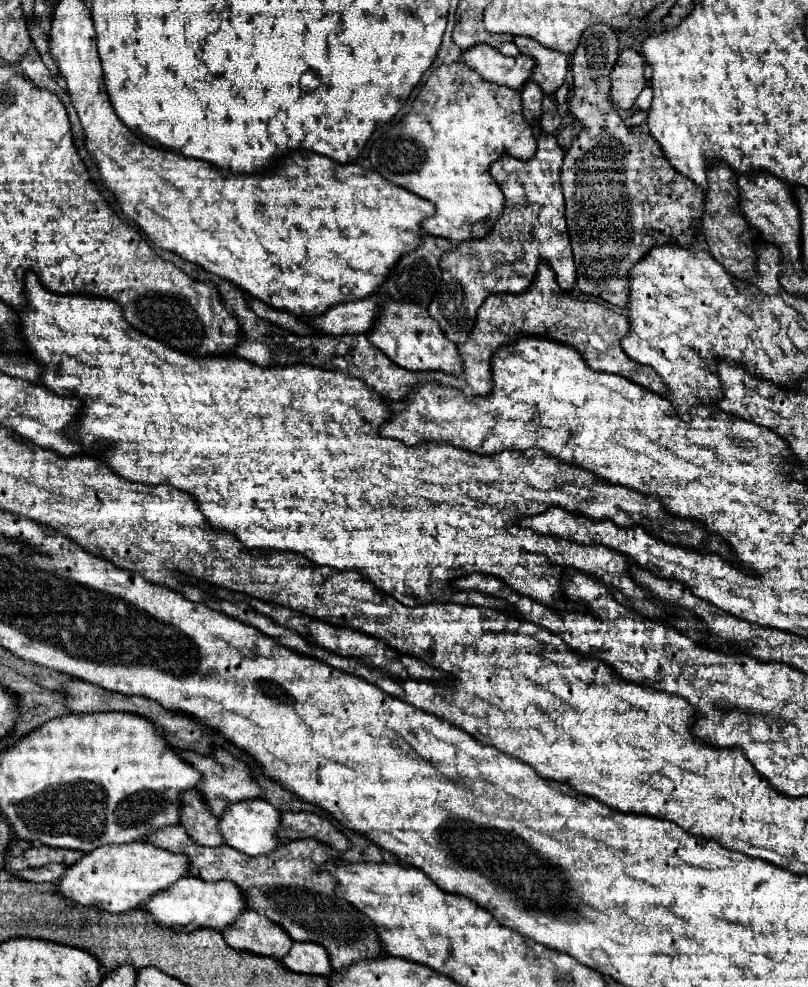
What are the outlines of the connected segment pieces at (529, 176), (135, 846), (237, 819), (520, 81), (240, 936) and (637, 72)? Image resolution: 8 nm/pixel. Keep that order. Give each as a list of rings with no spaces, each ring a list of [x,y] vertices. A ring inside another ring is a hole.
[[[533,126],[537,138],[537,154],[533,160],[523,162],[509,154],[503,154],[491,166],[491,176],[499,182],[507,208],[503,216],[497,220],[491,234],[483,240],[461,242],[455,252],[445,252],[441,258],[443,270],[443,290],[429,304],[429,314],[439,322],[439,328],[453,344],[463,344],[477,318],[479,306],[485,302],[489,294],[515,294],[525,292],[531,286],[539,262],[547,262],[557,278],[557,284],[563,292],[571,292],[575,288],[575,262],[571,254],[569,234],[565,226],[565,204],[561,192],[561,164],[563,164],[563,148],[555,142],[553,134],[541,132]],[[493,274],[497,284],[489,292],[479,286],[479,278]]]
[[[147,842],[107,844],[87,852],[79,862],[69,866],[57,882],[57,890],[67,900],[81,906],[95,906],[111,914],[121,914],[139,908],[149,896],[187,876],[189,860],[183,854],[171,854],[153,848]]]
[[[253,798],[253,800],[241,800],[235,804],[229,804],[225,808],[225,812],[217,818],[219,822],[219,832],[225,840],[225,846],[231,846],[237,852],[249,854],[249,856],[259,856],[265,852],[271,852],[273,848],[277,848],[277,844],[281,844],[281,840],[277,838],[277,830],[279,830],[279,810],[275,810],[271,804],[267,804],[261,798]]]
[[[485,44],[463,52],[461,62],[473,66],[473,70],[477,70],[485,80],[515,90],[521,90],[525,86],[525,82],[531,78],[531,70],[535,68],[535,60],[531,56],[519,54],[515,58],[507,58],[495,48],[485,48]]]
[[[245,910],[233,924],[229,924],[229,928],[221,930],[221,934],[229,948],[277,960],[281,960],[293,944],[283,928],[277,928],[277,924],[253,910]]]
[[[627,48],[619,54],[611,76],[611,94],[613,94],[611,100],[615,102],[617,108],[623,110],[633,108],[639,92],[647,86],[643,70],[645,58],[637,50]]]

